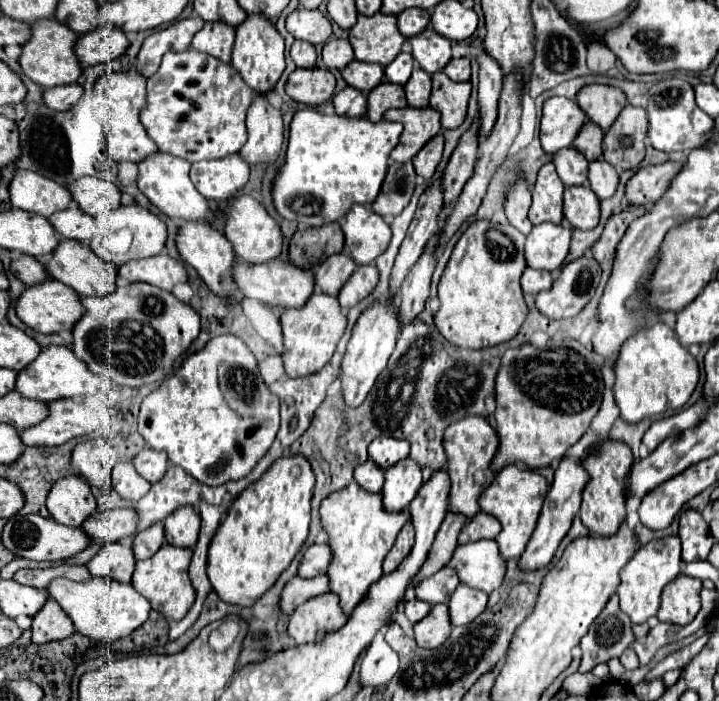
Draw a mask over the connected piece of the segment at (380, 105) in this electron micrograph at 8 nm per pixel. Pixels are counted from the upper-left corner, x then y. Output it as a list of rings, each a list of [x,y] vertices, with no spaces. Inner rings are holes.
[[[381,82],[377,88],[369,92],[369,106],[367,106],[367,118],[371,122],[381,122],[383,114],[389,108],[405,108],[407,98],[405,90],[401,84],[391,84],[391,82]]]

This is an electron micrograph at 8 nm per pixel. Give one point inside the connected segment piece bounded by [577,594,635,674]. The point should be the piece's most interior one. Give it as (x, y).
(610, 635)

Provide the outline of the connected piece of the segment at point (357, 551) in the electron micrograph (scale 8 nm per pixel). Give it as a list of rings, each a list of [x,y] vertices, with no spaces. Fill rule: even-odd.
[[[357,482],[325,498],[325,502],[321,502],[319,512],[323,526],[329,532],[329,546],[333,550],[333,562],[327,572],[331,580],[331,592],[335,592],[341,598],[341,608],[349,616],[355,610],[355,606],[367,596],[371,584],[383,576],[383,558],[387,556],[397,534],[409,520],[409,514],[387,512],[383,508],[381,494],[371,494],[363,490]]]

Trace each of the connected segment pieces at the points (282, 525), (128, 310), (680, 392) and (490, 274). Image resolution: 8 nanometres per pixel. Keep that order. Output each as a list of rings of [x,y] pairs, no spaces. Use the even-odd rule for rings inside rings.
[[[283,456],[279,458],[261,480],[251,484],[247,490],[241,492],[237,502],[233,502],[225,522],[219,526],[213,546],[209,546],[209,566],[207,576],[211,580],[213,590],[217,596],[235,606],[253,606],[287,570],[293,562],[301,546],[309,536],[309,522],[311,522],[311,492],[313,492],[313,470],[305,458],[297,456]]]
[[[149,284],[119,286],[105,298],[83,298],[85,316],[73,328],[73,352],[89,370],[111,378],[119,386],[139,388],[169,376],[173,362],[199,336],[199,314],[171,292]]]
[[[663,322],[645,326],[641,334],[635,334],[621,346],[621,354],[615,366],[615,402],[625,422],[639,422],[649,416],[657,416],[669,410],[679,410],[691,398],[699,382],[697,360],[679,344],[675,332]]]
[[[479,220],[467,228],[439,282],[441,308],[435,314],[435,326],[445,340],[459,348],[479,350],[509,342],[519,334],[529,314],[519,284],[519,278],[527,268],[523,246],[525,236],[509,224],[503,226]]]

